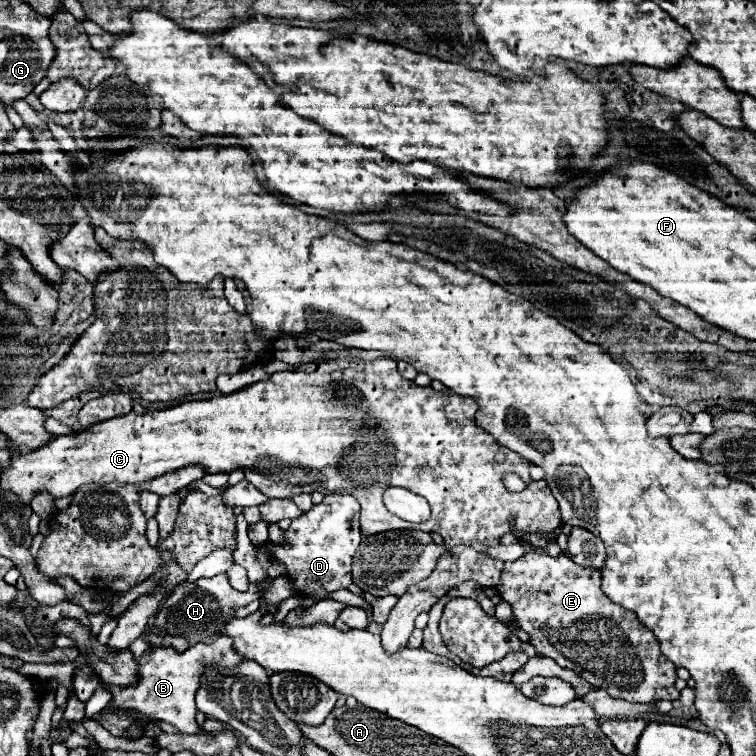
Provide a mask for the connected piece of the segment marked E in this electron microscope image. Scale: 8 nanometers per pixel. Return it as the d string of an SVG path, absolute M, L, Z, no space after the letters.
M528 553L524 555L522 559L514 561L514 563L506 563L504 569L502 569L502 575L500 575L500 583L496 585L496 591L498 595L502 597L502 601L506 601L512 611L514 611L514 617L516 617L516 623L532 635L532 645L536 647L536 651L544 657L552 657L558 665L562 667L568 667L568 669L574 669L576 673L580 673L586 681L590 681L592 685L598 685L600 689L608 691L612 697L618 697L618 699L624 699L624 701L630 701L630 703L656 703L656 701L678 701L680 693L676 691L674 687L674 681L676 681L676 667L660 653L660 645L658 645L658 639L652 631L648 631L636 617L636 613L632 611L626 611L622 609L620 605L616 605L614 601L610 601L602 589L600 589L600 569L588 569L588 567L580 567L576 565L570 557L566 557L564 553L560 557L548 557L548 555L540 555L540 553Z

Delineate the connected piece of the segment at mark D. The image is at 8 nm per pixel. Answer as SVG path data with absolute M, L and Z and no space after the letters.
M326 495L324 501L320 505L314 505L310 511L306 511L302 517L294 519L290 529L286 531L288 537L288 545L276 545L276 543L266 543L262 547L258 547L258 559L260 565L266 569L270 565L270 557L274 553L274 557L278 561L284 561L284 565L288 567L288 577L294 581L294 587L298 589L300 595L304 597L326 597L328 593L348 587L352 583L350 577L350 567L352 567L352 555L358 549L360 541L362 541L362 533L360 533L360 505L352 495Z

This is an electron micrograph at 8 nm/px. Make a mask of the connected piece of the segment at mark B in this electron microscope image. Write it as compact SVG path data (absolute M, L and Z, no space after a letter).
M218 637L214 643L196 643L186 653L176 653L172 647L162 649L154 647L140 657L140 681L132 687L110 687L114 699L110 701L110 709L126 709L136 711L144 719L156 719L172 723L182 733L198 733L196 725L196 703L194 695L200 685L200 677L208 665L220 667L236 667L240 663L240 655L232 649L232 641L228 637Z

